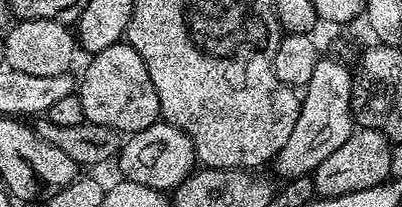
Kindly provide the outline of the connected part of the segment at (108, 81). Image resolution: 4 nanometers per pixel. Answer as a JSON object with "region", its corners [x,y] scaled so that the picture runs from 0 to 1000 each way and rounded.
{"region":[[[303,193],[256,232],[256,251],[219,285],[221,324],[197,377],[197,469],[206,502],[214,589],[256,599],[256,618],[286,618],[303,657],[343,647],[356,618],[376,618],[400,570],[396,464],[356,271],[318,198]]]}

